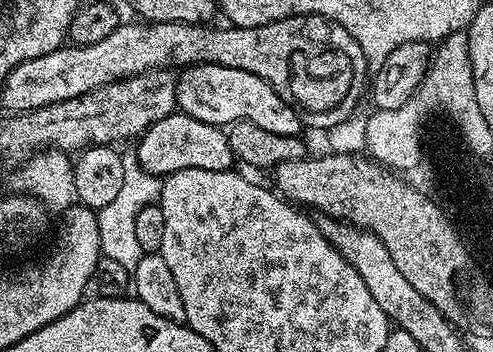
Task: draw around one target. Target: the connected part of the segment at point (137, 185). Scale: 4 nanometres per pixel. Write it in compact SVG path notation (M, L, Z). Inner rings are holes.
M134 147L124 148L121 151L122 167L124 168L124 182L121 183L117 199L113 199L108 206L99 209L96 212L98 219L98 241L100 254L109 259L116 260L132 273L136 271L137 264L140 263L144 255L143 248L136 242L136 236L133 232L133 223L136 221L138 211L141 208L154 204L160 195L162 189L162 178L154 173L147 172L141 167L139 152Z

